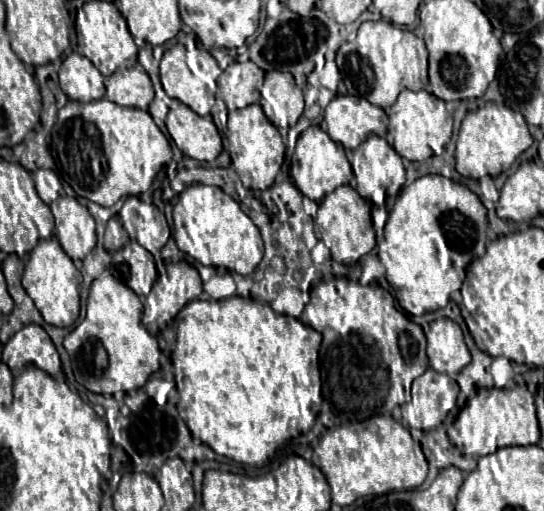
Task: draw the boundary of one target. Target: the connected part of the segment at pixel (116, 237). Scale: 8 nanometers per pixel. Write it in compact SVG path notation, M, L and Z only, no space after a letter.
M113 216L107 224L107 230L105 230L105 250L117 252L123 244L125 244L125 230L123 230L119 218Z

